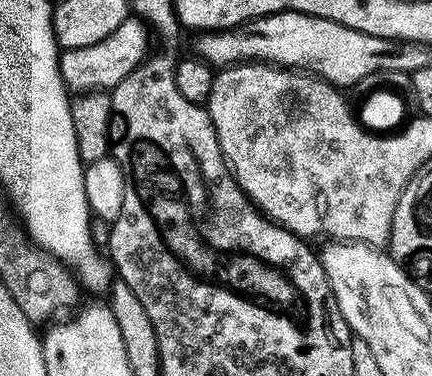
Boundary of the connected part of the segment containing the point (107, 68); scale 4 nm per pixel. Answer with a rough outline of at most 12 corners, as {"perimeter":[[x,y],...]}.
{"perimeter":[[129,17],[91,48],[64,50],[69,91],[115,90],[150,57],[149,27]]}

